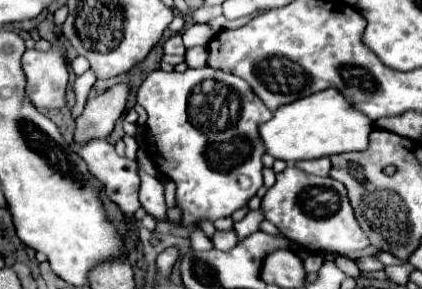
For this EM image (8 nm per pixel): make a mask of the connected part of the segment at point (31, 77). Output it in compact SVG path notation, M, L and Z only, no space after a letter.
M59 48L41 50L25 50L23 54L23 70L27 74L27 96L37 108L63 108L65 102L65 86L67 86L67 62Z

